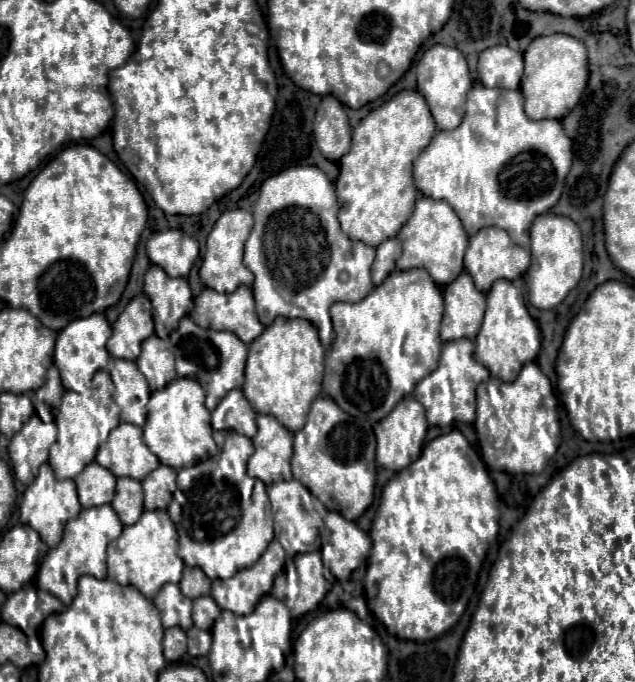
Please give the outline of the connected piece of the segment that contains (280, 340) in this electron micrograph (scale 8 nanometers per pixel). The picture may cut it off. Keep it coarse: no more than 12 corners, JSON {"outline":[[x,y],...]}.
{"outline":[[278,317],[248,345],[244,395],[288,431],[322,393],[324,347]]}

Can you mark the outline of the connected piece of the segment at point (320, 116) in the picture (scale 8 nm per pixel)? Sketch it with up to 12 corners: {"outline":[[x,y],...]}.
{"outline":[[322,97],[315,145],[336,163],[350,151],[352,129],[342,103]]}

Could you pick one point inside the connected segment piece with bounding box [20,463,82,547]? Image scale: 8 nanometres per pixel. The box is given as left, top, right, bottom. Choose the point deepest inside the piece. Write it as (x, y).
(48, 504)

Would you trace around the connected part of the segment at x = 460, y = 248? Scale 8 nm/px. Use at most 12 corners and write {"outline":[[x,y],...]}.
{"outline":[[420,197],[400,229],[398,269],[438,285],[464,271],[468,235],[444,201]]}

